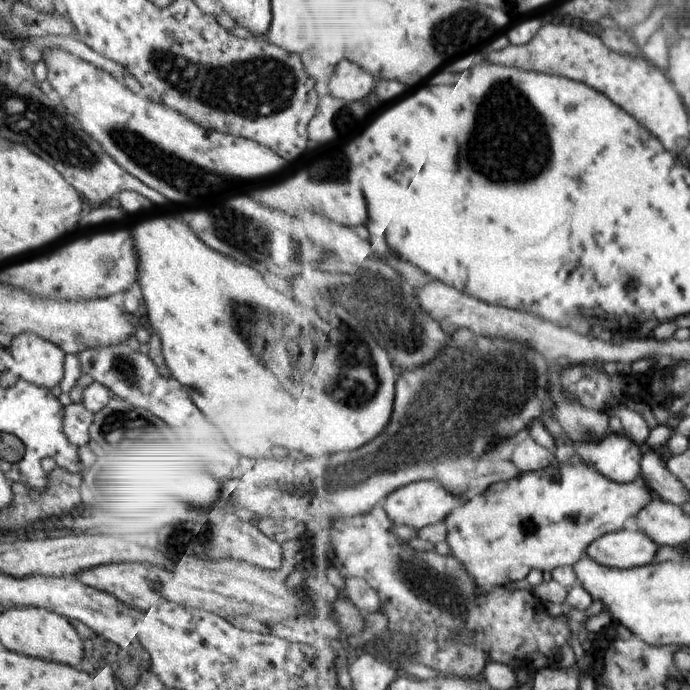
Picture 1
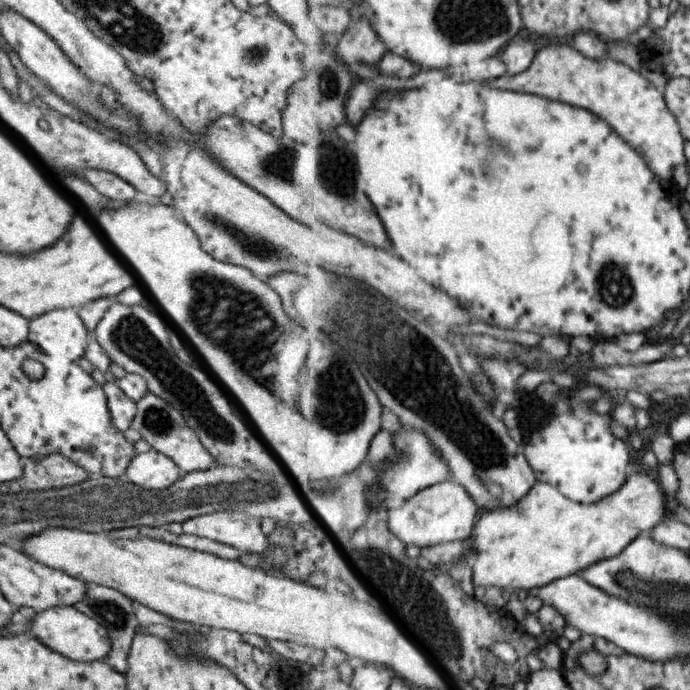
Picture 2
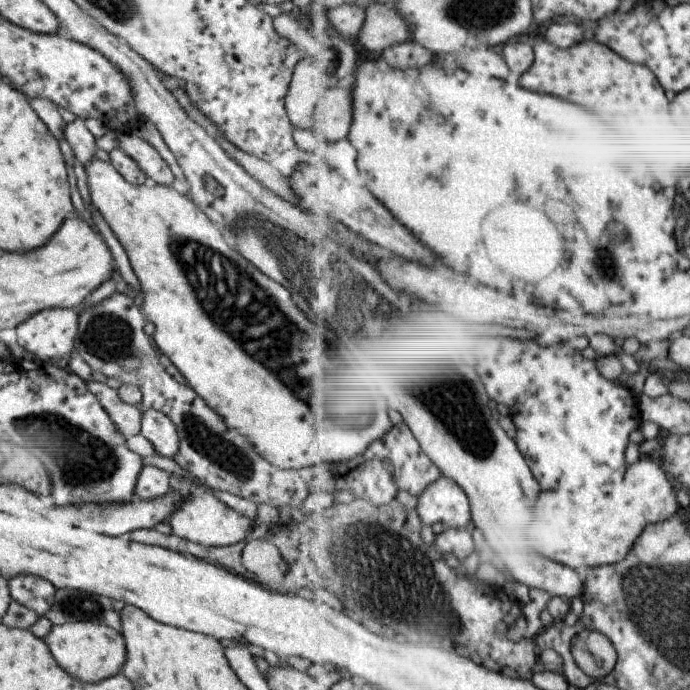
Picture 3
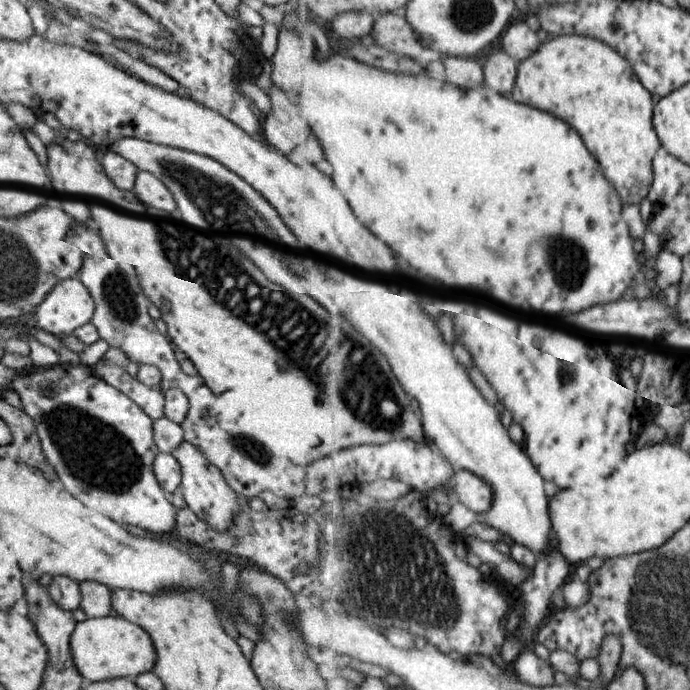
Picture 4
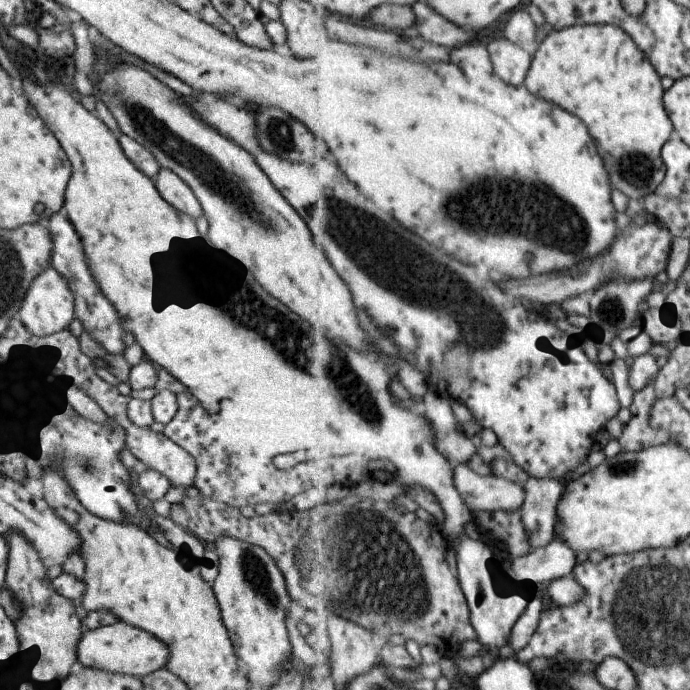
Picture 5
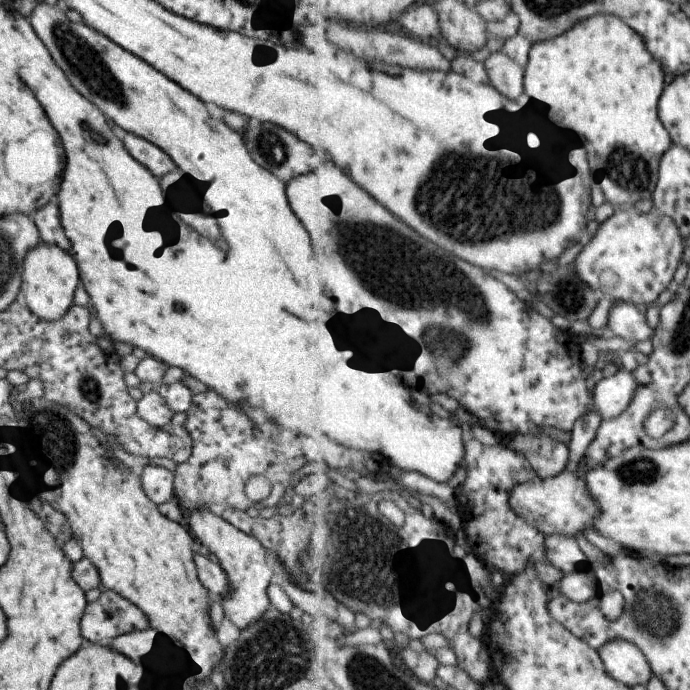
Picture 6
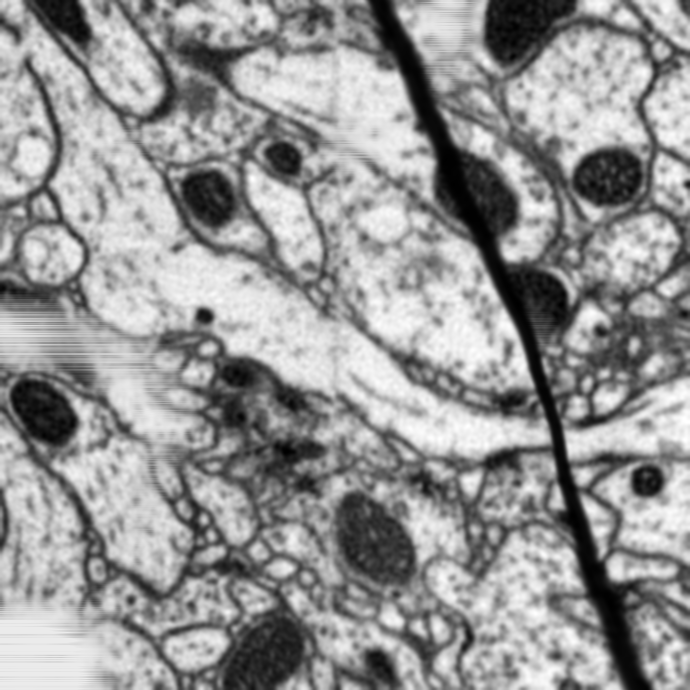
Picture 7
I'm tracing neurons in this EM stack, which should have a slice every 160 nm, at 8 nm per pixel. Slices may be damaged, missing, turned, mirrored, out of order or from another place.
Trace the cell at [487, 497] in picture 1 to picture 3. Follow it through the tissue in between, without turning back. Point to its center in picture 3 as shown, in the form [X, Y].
[584, 532]

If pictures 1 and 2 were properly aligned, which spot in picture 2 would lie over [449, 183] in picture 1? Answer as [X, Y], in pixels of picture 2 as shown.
[444, 211]

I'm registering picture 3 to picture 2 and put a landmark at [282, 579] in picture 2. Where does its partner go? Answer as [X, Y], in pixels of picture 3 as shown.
[271, 588]

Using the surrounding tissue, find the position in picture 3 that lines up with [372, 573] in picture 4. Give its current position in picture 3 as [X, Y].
[358, 576]

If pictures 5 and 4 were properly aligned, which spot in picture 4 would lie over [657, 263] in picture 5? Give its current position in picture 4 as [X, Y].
[639, 283]

